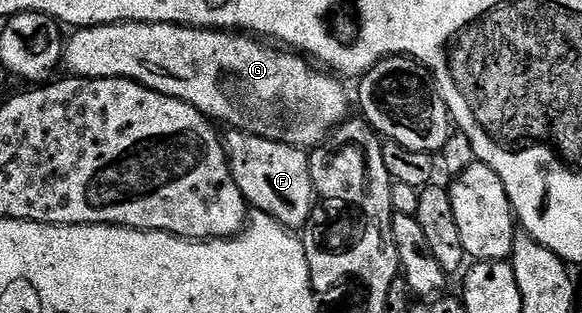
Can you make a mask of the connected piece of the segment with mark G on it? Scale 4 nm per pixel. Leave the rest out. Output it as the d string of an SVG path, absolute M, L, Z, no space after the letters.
M115 22L105 26L86 26L73 34L76 35L65 41L62 59L63 69L69 75L78 78L129 78L154 92L188 102L207 114L209 119L217 123L226 122L227 127L246 134L257 134L291 146L315 148L350 114L348 94L340 83L343 81L335 73L313 64L299 52L277 48L247 32L179 26L176 22Z

